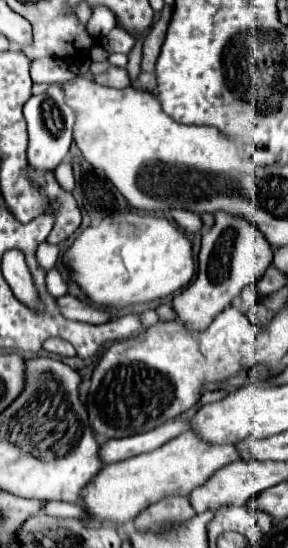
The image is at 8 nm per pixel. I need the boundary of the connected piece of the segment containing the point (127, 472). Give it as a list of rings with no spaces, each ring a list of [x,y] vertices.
[[[186,431],[152,453],[104,465],[104,471],[94,477],[94,483],[90,483],[86,491],[82,491],[82,505],[100,523],[126,523],[134,519],[138,511],[146,509],[158,499],[170,495],[190,495],[196,487],[206,483],[214,475],[214,471],[228,463],[234,463],[236,459],[240,459],[236,445],[208,443],[196,437],[192,431]]]

